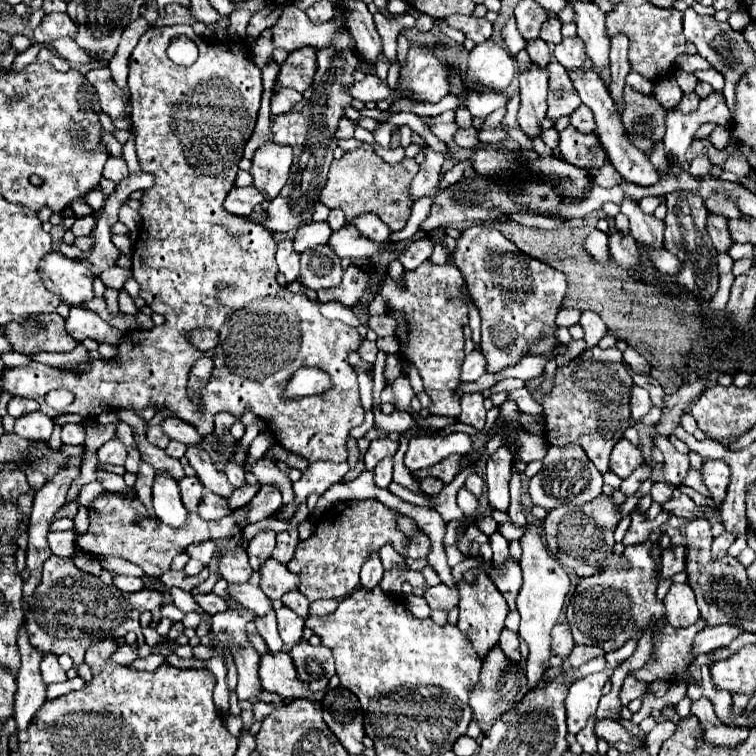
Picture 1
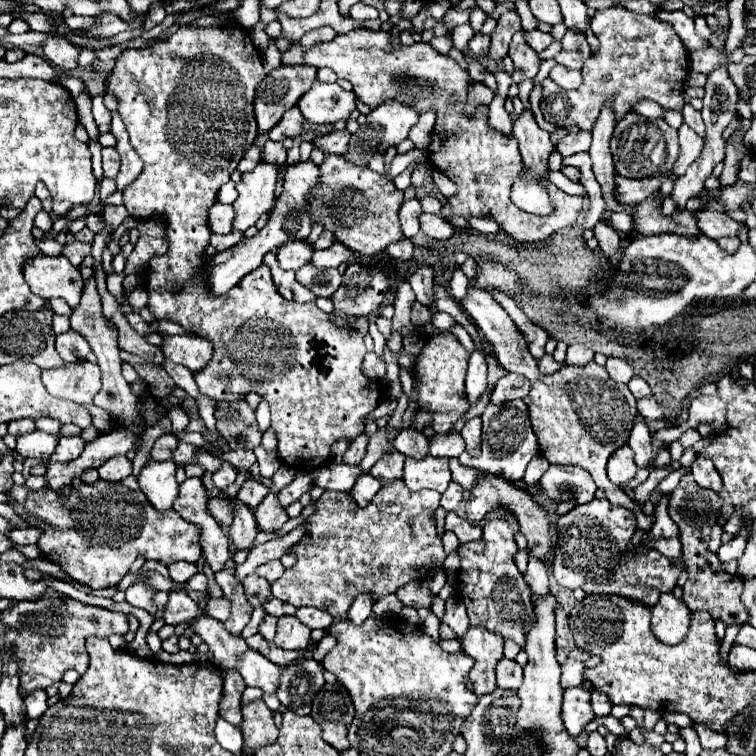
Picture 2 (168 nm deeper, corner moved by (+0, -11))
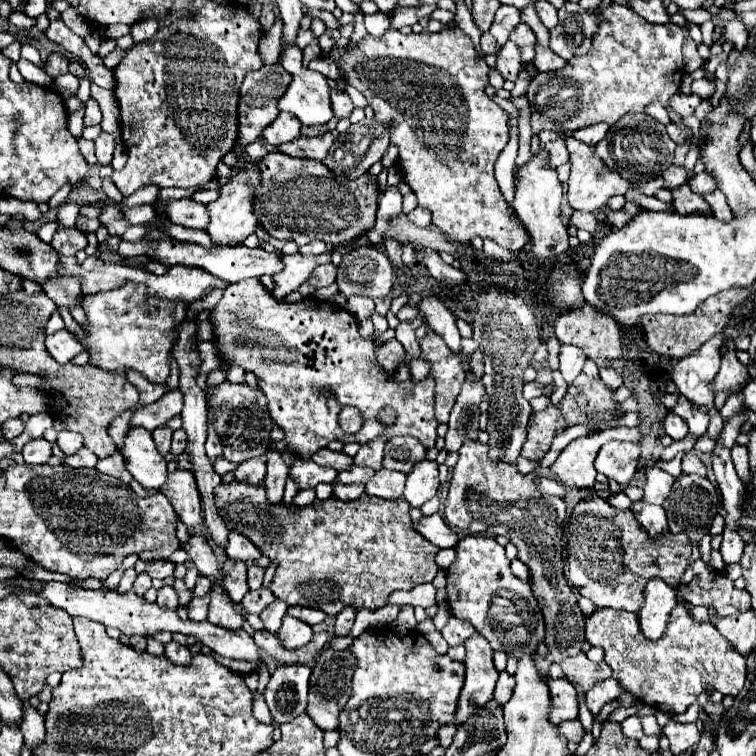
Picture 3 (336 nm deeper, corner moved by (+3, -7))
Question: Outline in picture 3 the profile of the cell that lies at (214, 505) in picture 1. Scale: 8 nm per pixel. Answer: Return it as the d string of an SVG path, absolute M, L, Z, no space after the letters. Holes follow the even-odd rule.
M229 482L215 488L215 502L219 516L231 532L247 536L271 562L277 564L275 582L271 592L275 598L287 602L289 606L311 606L323 610L329 616L337 616L345 606L377 610L387 604L387 598L395 590L413 590L419 584L433 582L437 574L435 554L437 546L429 544L411 528L409 504L407 500L381 500L377 496L361 494L353 502L341 500L313 500L307 506L297 504L269 504L265 500L265 484L245 484Z

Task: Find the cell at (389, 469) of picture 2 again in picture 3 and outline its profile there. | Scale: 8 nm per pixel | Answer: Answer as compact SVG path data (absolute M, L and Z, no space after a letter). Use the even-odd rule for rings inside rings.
M381 468L373 476L373 480L365 486L365 494L377 496L383 500L397 500L397 498L403 498L403 486L405 486L405 474Z

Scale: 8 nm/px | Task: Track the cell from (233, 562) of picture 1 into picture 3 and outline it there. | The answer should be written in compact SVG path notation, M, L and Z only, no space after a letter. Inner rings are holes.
M175 470L167 476L167 482L161 486L161 494L173 504L175 512L183 518L189 532L203 534L203 504L201 494L195 484L195 476L189 470Z

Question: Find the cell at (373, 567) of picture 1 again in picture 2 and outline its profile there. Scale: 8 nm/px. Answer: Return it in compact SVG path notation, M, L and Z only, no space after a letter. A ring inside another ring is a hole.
M362 592L362 594L356 596L356 600L352 602L352 606L350 606L350 610L348 610L348 620L352 620L354 624L364 622L364 620L372 614L372 606L374 606L372 594Z

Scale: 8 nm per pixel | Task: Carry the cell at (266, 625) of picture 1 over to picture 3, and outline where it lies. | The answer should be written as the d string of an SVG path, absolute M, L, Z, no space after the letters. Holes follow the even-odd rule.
M275 600L273 604L269 604L269 606L261 612L261 620L265 622L265 626L267 626L269 632L277 632L277 630L281 628L281 620L283 620L287 608L289 608L289 606L287 606L285 602Z

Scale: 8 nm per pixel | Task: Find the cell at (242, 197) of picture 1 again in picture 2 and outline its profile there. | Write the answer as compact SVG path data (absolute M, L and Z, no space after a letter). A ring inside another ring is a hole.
M216 202L210 212L210 230L214 234L228 234L232 230L232 216L236 216L236 212L232 212L232 204L220 204Z

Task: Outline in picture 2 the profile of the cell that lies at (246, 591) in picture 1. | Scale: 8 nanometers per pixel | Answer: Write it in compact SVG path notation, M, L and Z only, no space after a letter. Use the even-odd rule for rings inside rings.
M222 596L222 598L210 598L208 604L206 604L208 616L212 616L212 618L216 618L220 622L226 622L228 616L230 616L230 606L232 606L232 602L226 596Z

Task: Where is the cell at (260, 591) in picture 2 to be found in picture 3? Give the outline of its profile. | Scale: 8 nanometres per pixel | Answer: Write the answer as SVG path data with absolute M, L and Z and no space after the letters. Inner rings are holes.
M235 562L235 566L223 576L221 584L229 592L229 596L233 596L233 600L239 602L249 590L249 586L247 586L247 564Z

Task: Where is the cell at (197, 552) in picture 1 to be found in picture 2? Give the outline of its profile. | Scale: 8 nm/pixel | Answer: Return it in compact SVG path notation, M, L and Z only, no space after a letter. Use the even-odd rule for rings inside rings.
M176 562L168 568L170 578L174 582L186 582L188 578L192 578L194 574L198 574L198 566L196 564L188 564L188 562Z

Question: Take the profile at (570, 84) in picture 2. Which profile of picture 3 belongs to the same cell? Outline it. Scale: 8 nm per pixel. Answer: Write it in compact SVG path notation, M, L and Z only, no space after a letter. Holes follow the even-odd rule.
M535 44L535 58L533 58L533 66L539 72L547 72L547 70L559 70L565 66L565 60L561 60L549 46L541 46Z

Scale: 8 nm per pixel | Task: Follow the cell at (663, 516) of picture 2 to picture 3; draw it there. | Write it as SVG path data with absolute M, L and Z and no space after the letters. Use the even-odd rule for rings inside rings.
M657 466L647 468L647 484L645 484L643 500L649 502L649 504L663 504L665 498L669 496L669 492L671 492L673 480L675 480L673 476L659 470Z

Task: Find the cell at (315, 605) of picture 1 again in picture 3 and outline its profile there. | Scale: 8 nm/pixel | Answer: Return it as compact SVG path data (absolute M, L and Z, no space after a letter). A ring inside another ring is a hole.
M291 606L289 610L287 610L287 614L289 616L293 616L293 618L299 618L299 620L303 620L303 622L307 622L307 624L319 624L319 622L323 622L325 620L325 614L321 612L321 610L317 610L317 608L301 608L301 606Z

